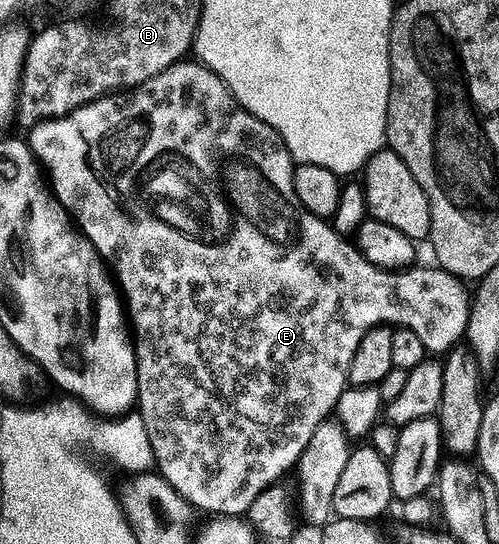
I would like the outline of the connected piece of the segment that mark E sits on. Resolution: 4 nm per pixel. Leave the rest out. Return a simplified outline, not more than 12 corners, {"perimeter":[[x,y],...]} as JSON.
{"perimeter":[[198,62],[30,129],[158,475],[243,518],[367,332],[464,343]]}

